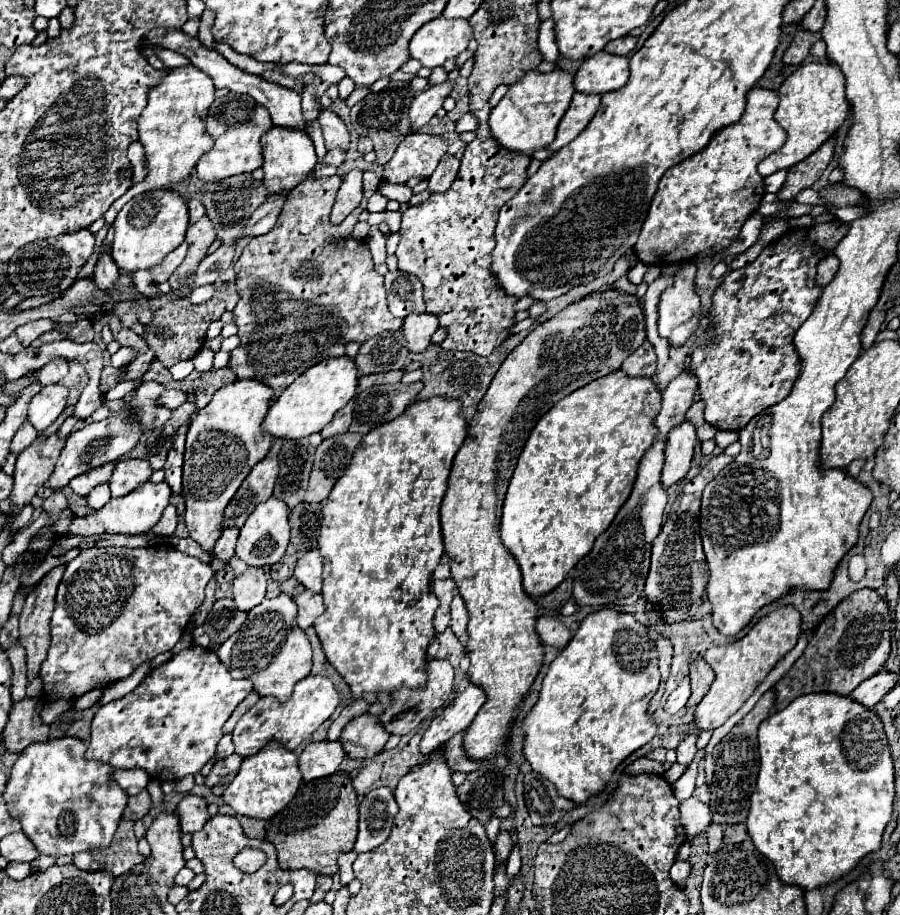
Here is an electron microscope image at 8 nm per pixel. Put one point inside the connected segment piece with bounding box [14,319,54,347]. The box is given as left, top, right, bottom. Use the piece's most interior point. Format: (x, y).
(29, 332)

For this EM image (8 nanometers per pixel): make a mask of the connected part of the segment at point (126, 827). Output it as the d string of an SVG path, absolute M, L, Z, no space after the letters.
M122 819L110 847L98 853L80 853L74 855L74 865L82 871L108 871L114 877L130 871L134 865L142 863L144 857L138 853L138 839L134 835L130 819Z

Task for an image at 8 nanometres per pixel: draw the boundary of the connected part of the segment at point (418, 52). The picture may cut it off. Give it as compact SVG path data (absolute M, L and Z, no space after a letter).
M436 17L436 19L428 21L424 27L420 27L414 33L414 37L410 39L410 47L408 49L410 49L410 55L422 63L422 67L434 69L434 67L440 67L448 57L460 55L468 47L470 37L472 37L472 27L468 25L468 21Z

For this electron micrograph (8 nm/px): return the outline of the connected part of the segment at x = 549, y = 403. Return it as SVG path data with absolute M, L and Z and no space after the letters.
M606 289L596 291L580 301L570 303L560 313L556 313L552 319L540 323L536 329L530 331L530 335L510 351L510 355L500 365L498 373L494 375L486 395L478 403L478 409L468 423L468 437L464 445L458 449L452 471L448 477L448 491L444 495L442 507L440 507L440 519L442 519L442 535L444 535L444 549L450 555L450 567L452 567L452 579L456 581L456 587L468 607L468 643L466 649L470 653L470 681L480 685L486 693L486 703L474 717L472 725L466 729L464 735L464 747L468 757L474 759L490 759L498 753L500 741L508 737L510 721L514 719L514 709L522 701L522 697L528 693L534 677L538 675L542 667L544 647L542 641L534 629L536 617L538 617L538 605L536 601L522 589L522 573L516 563L516 559L510 555L510 551L502 545L502 539L498 535L500 531L500 515L502 515L502 501L512 477L512 471L516 467L516 459L532 431L532 427L538 423L538 419L554 407L562 397L570 395L572 391L588 385L594 379L600 379L616 369L620 369L622 361L632 355L646 339L644 329L644 311L642 303L636 295L622 293L618 289Z

